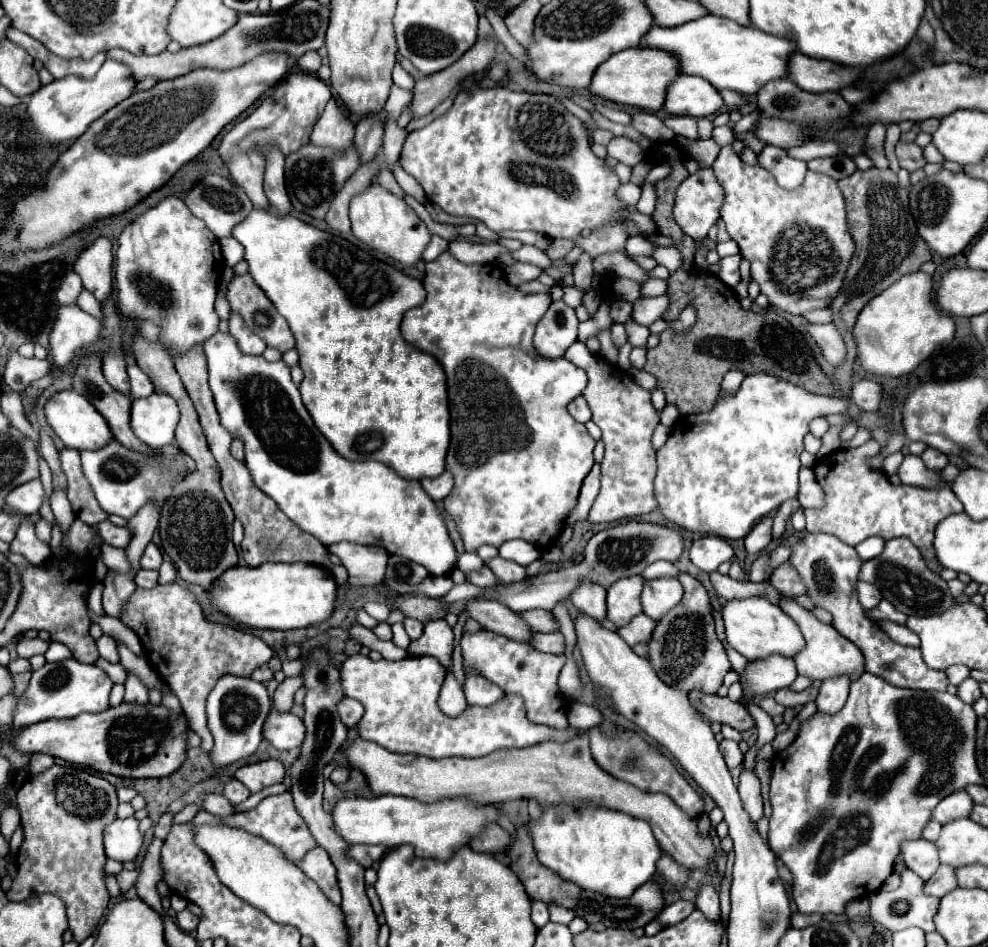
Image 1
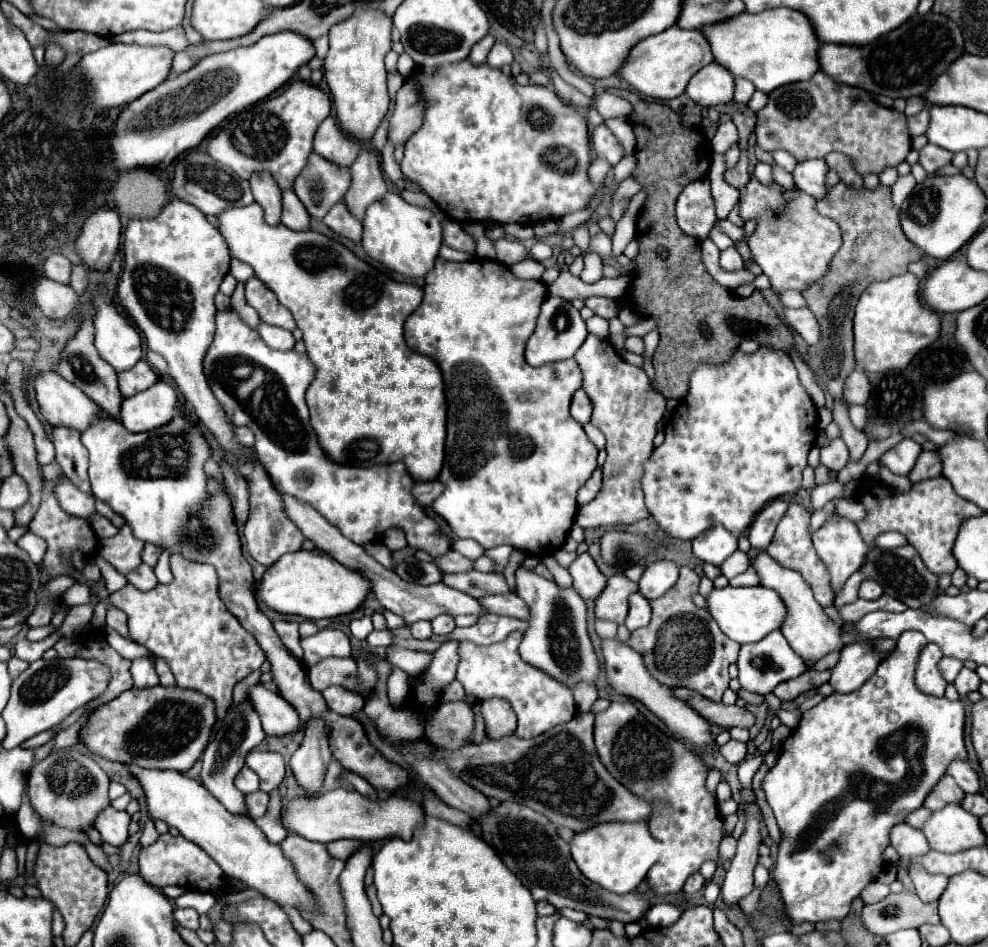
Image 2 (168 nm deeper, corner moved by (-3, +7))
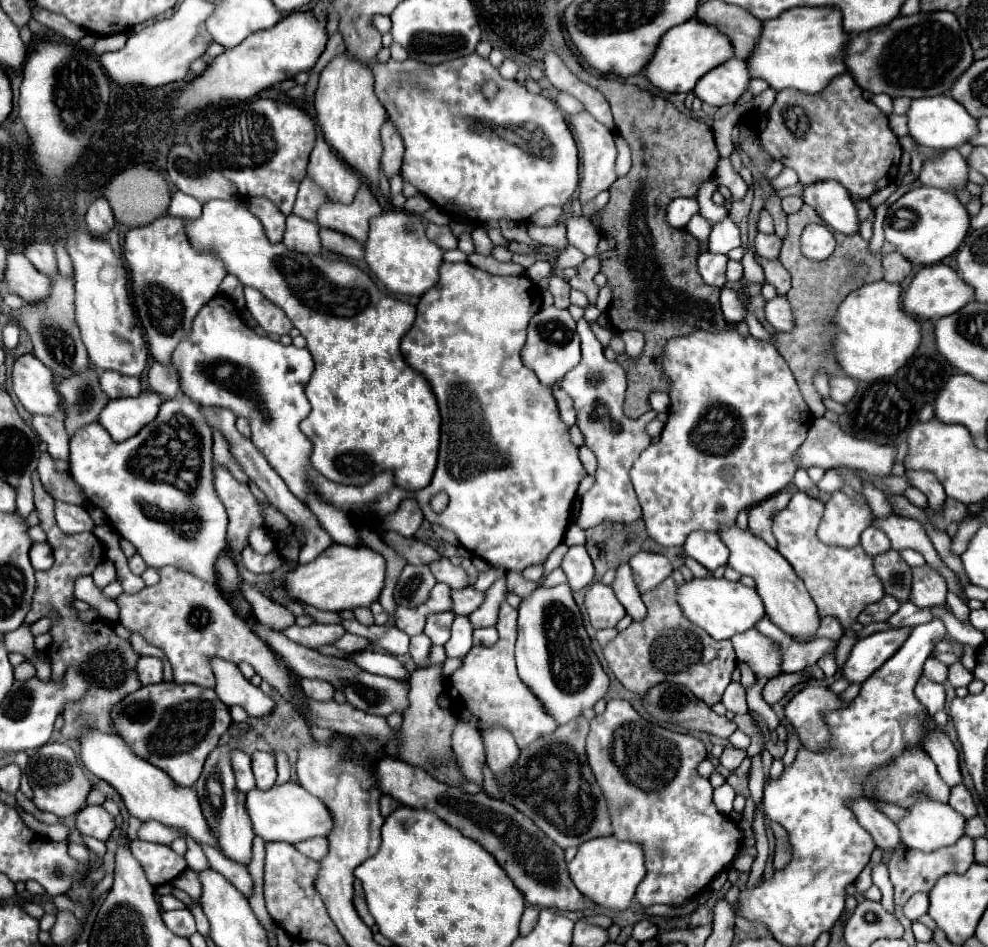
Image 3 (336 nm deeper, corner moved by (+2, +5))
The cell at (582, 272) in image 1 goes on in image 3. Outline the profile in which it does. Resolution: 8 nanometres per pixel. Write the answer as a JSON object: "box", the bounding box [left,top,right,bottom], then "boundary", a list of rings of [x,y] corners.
{"box":[569,111,616,205],"boundary":[[[584,111],[584,113],[576,115],[576,117],[572,115],[569,127],[579,151],[580,203],[586,205],[600,191],[610,189],[610,185],[616,181],[616,175],[614,175],[614,161],[616,161],[614,135],[612,135],[612,131],[608,127],[598,123],[588,111]]]}

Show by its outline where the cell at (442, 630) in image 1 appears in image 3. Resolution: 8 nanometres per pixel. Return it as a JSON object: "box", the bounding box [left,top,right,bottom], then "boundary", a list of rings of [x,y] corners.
{"box":[424,611,456,645],"boundary":[[[446,611],[446,613],[434,613],[426,619],[424,633],[430,637],[434,645],[444,645],[450,639],[450,627],[454,617],[456,615],[452,611]]]}

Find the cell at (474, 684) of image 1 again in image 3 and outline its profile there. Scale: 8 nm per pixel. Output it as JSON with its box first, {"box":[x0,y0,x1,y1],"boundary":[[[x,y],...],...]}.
{"box":[482,727,520,775],"boundary":[[[488,727],[482,731],[482,741],[486,749],[486,761],[494,775],[500,775],[506,771],[516,759],[520,749],[516,747],[516,741],[506,727]]]}

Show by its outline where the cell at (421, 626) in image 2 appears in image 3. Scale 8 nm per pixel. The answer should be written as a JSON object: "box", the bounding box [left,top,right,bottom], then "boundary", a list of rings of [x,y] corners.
{"box":[410,633,430,663],"boundary":[[[420,633],[420,635],[414,635],[412,639],[410,639],[410,655],[412,655],[412,659],[414,659],[414,663],[424,663],[426,661],[426,657],[428,657],[428,651],[430,651],[430,639],[424,635],[424,633]]]}

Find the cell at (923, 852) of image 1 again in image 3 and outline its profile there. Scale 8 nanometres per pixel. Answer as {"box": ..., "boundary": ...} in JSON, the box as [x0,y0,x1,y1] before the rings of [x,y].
{"box":[850,799,900,851],"boundary":[[[858,799],[858,801],[850,801],[852,811],[856,813],[860,825],[872,835],[874,843],[880,849],[888,849],[894,851],[900,845],[900,837],[898,837],[898,829],[896,823],[892,823],[882,811],[878,811],[874,807],[872,801],[866,799]]]}

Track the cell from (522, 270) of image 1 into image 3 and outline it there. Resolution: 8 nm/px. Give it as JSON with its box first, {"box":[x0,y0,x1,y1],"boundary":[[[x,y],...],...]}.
{"box":[472,227,496,255],"boundary":[[[476,227],[476,229],[472,231],[472,239],[474,239],[474,245],[476,245],[476,253],[490,255],[490,253],[494,251],[494,247],[496,247],[496,245],[490,241],[486,229],[482,229],[482,227]]]}

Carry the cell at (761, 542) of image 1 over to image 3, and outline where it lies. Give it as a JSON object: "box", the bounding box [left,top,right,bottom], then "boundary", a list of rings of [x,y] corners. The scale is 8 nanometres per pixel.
{"box":[748,491,790,547],"boundary":[[[782,491],[782,493],[776,493],[776,495],[768,497],[766,501],[754,505],[748,511],[748,529],[750,529],[750,533],[754,533],[756,537],[762,537],[762,541],[766,541],[770,547],[776,547],[774,535],[770,531],[772,519],[778,511],[782,511],[788,505],[788,501],[790,501],[790,495],[786,491]]]}

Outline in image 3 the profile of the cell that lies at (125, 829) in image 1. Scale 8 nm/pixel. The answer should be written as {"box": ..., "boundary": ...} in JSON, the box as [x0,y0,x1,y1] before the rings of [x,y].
{"box":[76,807,114,841],"boundary":[[[86,807],[82,809],[82,813],[76,815],[76,829],[82,835],[90,835],[100,841],[108,841],[114,827],[114,817],[106,813],[104,807]]]}

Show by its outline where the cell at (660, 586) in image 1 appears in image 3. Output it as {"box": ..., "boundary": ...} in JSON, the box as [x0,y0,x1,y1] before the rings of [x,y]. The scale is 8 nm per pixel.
{"box":[630,551,672,593],"boundary":[[[646,551],[636,553],[630,559],[630,567],[632,567],[634,581],[640,593],[646,593],[658,587],[672,573],[672,565],[664,555],[646,553]]]}

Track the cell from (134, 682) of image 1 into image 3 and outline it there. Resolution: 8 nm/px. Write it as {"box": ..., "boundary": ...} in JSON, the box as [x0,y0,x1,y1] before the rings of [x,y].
{"box":[136,657,162,685],"boundary":[[[140,657],[136,665],[136,673],[142,685],[160,683],[162,681],[162,661],[156,657]]]}

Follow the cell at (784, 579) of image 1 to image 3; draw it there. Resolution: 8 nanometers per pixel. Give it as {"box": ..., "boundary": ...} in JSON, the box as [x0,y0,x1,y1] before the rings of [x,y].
{"box":[772,491,884,625],"boundary":[[[798,491],[792,495],[790,503],[776,515],[772,525],[772,533],[778,541],[776,551],[794,567],[798,577],[806,583],[814,603],[818,605],[820,617],[832,615],[842,625],[856,621],[858,613],[884,597],[882,583],[874,575],[872,559],[862,551],[862,547],[854,549],[838,549],[828,547],[816,539],[816,527],[822,519],[824,503],[818,499],[808,497],[806,493]]]}

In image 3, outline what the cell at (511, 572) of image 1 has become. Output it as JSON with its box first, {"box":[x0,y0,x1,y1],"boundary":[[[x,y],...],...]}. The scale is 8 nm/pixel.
{"box":[516,583,608,725],"boundary":[[[568,583],[538,587],[522,597],[518,609],[516,665],[522,681],[534,691],[558,725],[576,719],[582,709],[594,707],[606,695],[608,675],[590,647],[590,637]]]}

